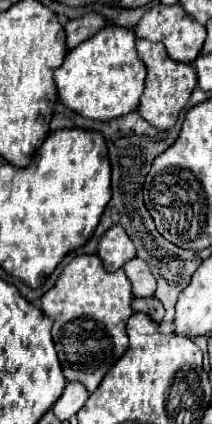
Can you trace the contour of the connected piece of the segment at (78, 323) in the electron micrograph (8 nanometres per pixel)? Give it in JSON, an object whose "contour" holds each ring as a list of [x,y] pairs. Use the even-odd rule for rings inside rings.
{"contour":[[[96,255],[74,257],[60,273],[56,285],[42,295],[42,313],[54,319],[52,339],[68,381],[80,381],[94,393],[108,369],[124,355],[128,349],[126,323],[134,313],[130,301],[132,285],[124,271],[108,273]]]}

